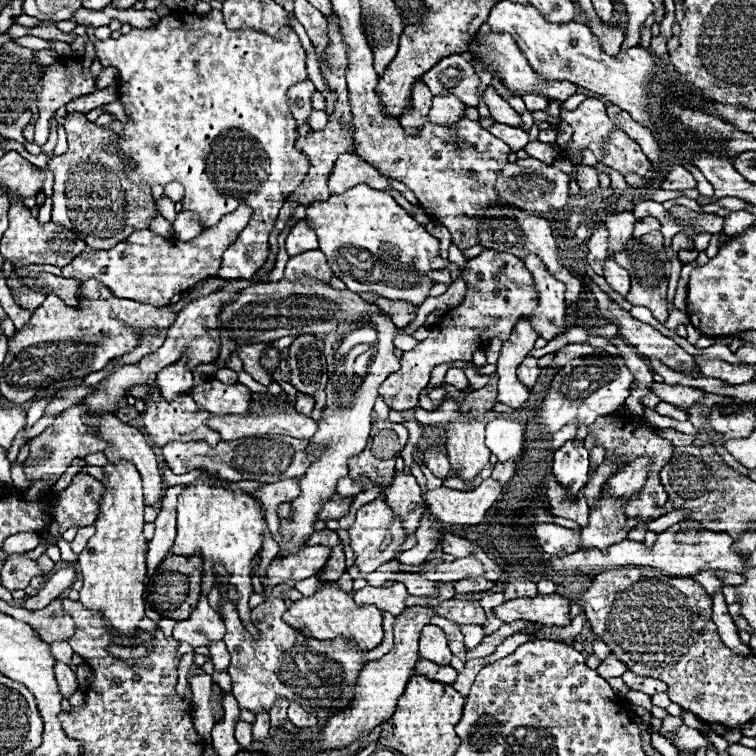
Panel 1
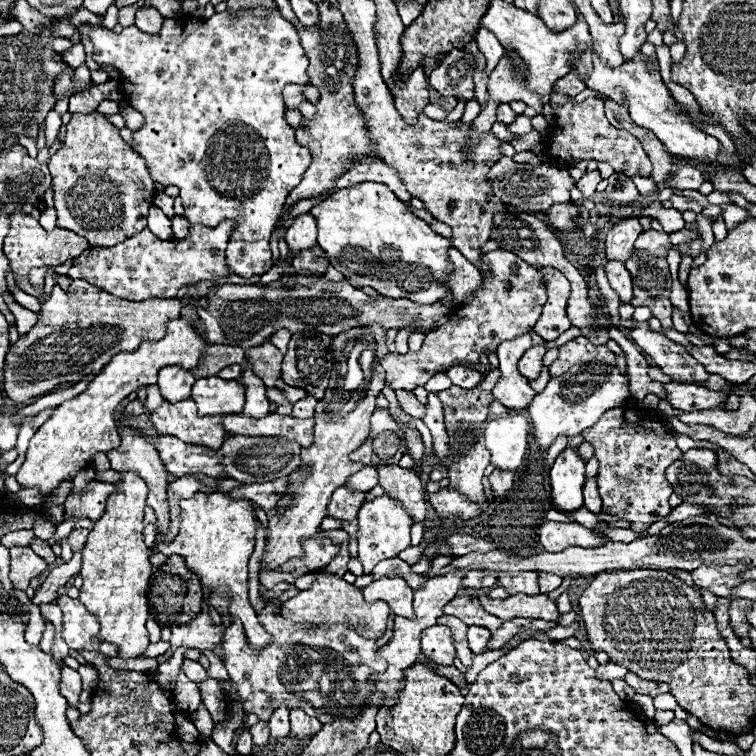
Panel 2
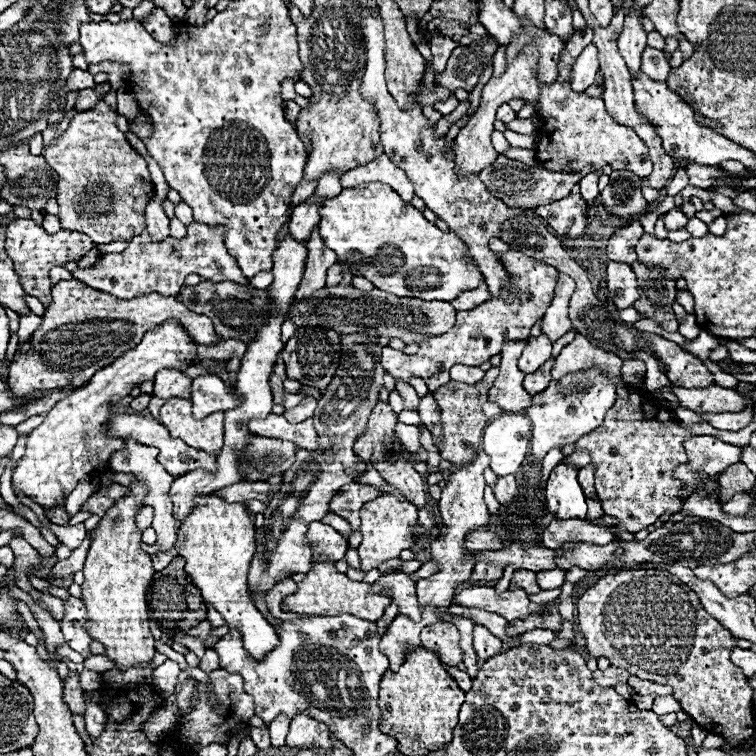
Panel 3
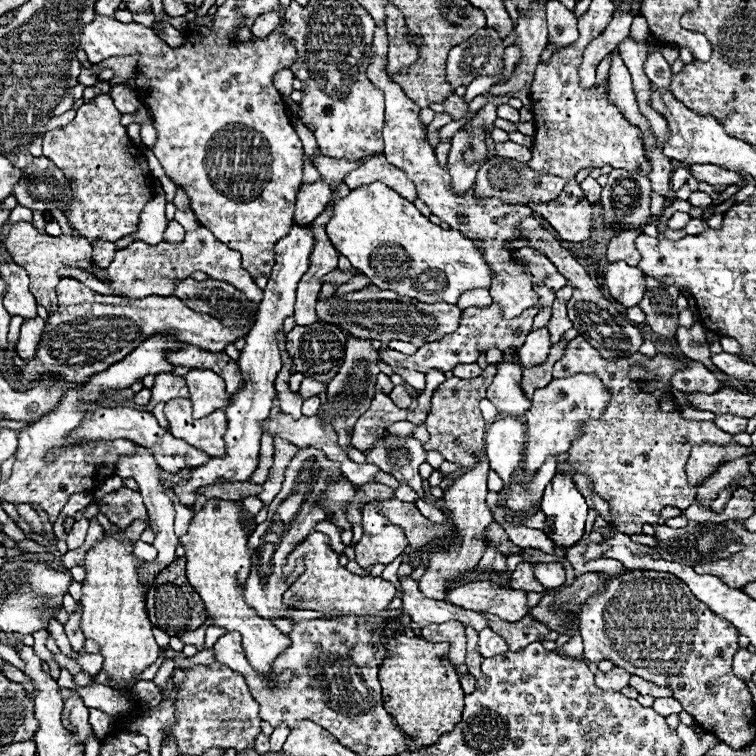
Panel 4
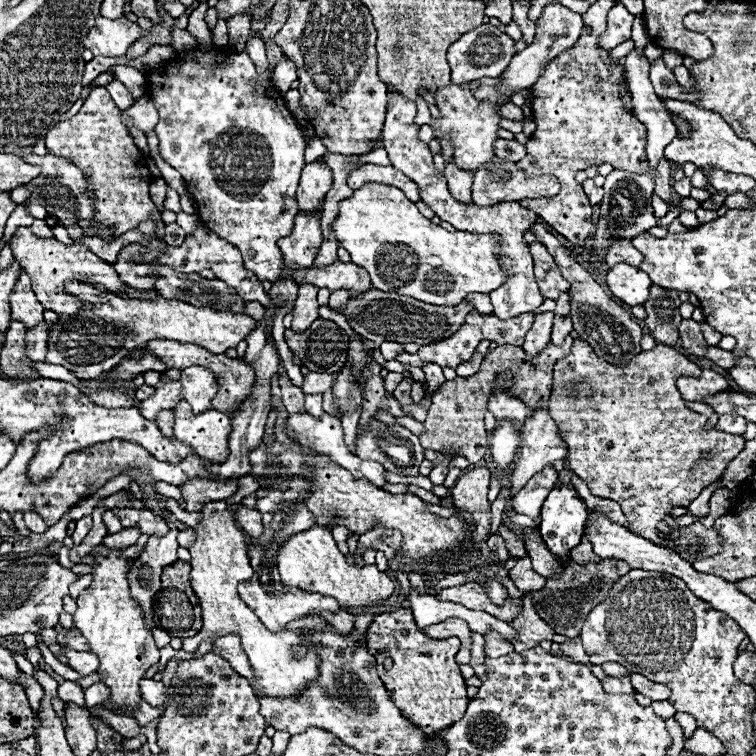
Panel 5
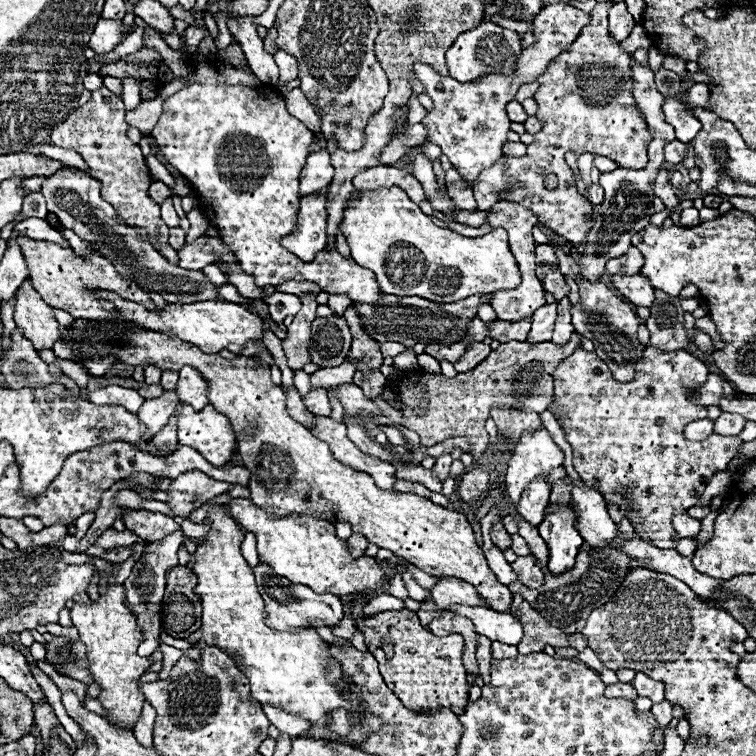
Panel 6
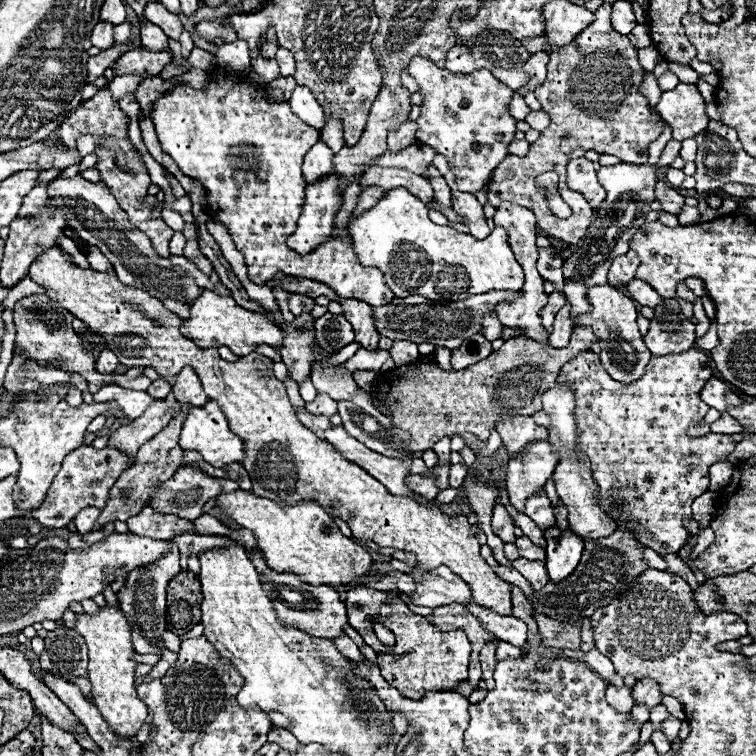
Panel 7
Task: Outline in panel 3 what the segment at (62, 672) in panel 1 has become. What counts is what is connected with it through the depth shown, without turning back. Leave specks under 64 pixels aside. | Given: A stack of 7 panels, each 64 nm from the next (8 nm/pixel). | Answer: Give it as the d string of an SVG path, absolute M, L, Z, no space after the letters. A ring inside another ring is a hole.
M68 670L68 676L64 680L64 698L72 714L84 714L84 692L80 688L80 676L72 670Z

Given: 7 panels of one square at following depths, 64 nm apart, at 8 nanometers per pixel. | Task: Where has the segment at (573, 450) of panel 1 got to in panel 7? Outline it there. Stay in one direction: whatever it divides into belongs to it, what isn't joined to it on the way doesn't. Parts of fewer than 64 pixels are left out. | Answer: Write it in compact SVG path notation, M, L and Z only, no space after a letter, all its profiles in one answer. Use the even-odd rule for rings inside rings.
M552 526L544 532L544 538L548 542L546 550L546 568L554 582L560 582L562 578L568 578L574 568L580 562L584 540L574 532L560 532L558 526Z

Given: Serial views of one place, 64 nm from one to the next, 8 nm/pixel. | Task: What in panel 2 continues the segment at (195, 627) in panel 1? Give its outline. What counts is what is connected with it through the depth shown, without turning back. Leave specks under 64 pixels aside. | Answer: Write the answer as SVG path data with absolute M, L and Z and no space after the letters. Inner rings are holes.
M202 602L202 610L196 618L192 618L188 624L172 626L172 650L178 646L188 646L196 650L212 650L222 642L224 636L224 624L214 624L208 612L208 604Z

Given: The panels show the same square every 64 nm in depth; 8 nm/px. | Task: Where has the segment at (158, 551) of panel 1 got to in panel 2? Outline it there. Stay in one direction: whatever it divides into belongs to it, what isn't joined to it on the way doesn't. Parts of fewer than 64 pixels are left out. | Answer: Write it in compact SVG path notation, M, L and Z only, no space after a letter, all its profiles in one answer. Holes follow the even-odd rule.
M184 476L176 482L170 482L168 486L168 506L170 506L170 528L166 530L166 534L162 534L160 530L156 532L156 544L170 544L174 534L178 532L180 526L180 508L178 508L178 500L182 498L190 498L192 494L196 494L196 490L212 490L210 486L206 486L200 480L194 480L190 476Z

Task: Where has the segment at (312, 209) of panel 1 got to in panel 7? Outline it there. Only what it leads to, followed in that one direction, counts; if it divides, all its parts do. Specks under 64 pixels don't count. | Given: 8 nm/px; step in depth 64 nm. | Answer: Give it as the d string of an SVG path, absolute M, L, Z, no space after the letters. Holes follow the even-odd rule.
M406 188L388 190L372 208L350 220L348 230L362 266L382 270L386 286L398 298L420 294L438 302L456 302L492 290L516 292L524 282L506 230L494 228L490 236L478 240L450 226L438 226L428 218L428 208Z

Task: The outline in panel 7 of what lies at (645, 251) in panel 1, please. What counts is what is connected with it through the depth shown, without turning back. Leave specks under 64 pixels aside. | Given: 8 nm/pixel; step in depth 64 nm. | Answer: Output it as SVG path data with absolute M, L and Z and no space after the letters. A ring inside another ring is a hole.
M662 298L662 302L664 304L654 308L654 318L650 320L650 330L644 336L644 342L654 356L682 354L696 342L694 324L682 314L678 300Z

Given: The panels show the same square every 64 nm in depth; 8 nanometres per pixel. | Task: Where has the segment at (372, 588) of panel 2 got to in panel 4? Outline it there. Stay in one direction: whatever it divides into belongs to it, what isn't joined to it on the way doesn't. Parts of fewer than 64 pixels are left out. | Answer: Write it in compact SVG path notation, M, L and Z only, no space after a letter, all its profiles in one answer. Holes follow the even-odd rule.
M410 576L400 578L396 588L402 598L402 612L410 614L412 622L420 624L420 628L428 624L442 624L448 620L470 624L476 630L482 630L486 626L486 620L480 616L480 612L462 610L460 606L448 602L430 602L430 598L422 598L416 580L412 580Z

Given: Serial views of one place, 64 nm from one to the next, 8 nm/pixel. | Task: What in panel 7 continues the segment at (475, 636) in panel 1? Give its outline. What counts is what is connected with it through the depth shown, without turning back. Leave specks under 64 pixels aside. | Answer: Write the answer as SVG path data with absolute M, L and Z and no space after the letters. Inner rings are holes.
M498 642L496 644L496 658L498 660L502 660L502 658L518 658L522 652L520 652L520 648L516 648L516 646L510 646L510 644L506 644L506 642Z

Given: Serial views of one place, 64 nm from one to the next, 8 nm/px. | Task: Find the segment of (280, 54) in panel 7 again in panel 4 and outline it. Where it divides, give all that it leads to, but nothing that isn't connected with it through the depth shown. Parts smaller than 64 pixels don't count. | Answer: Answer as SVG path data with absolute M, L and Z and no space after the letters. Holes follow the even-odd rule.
M280 72L278 76L276 76L276 86L278 86L278 90L280 90L280 94L284 96L284 98L288 98L290 94L292 94L292 82L294 82L294 74L292 72Z

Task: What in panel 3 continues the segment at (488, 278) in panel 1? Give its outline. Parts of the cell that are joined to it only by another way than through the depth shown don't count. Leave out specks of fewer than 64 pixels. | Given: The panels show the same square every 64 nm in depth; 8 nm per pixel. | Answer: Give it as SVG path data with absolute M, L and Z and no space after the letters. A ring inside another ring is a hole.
M516 250L496 252L496 258L506 268L512 288L508 286L508 290L500 292L500 296L490 296L484 304L480 304L472 310L458 312L456 324L448 332L422 342L420 350L416 354L404 354L404 352L398 352L398 350L392 350L386 346L382 350L380 364L392 378L402 380L402 382L410 382L410 378L428 380L432 374L450 370L454 364L480 366L482 362L490 360L490 356L498 354L502 344L530 336L532 326L536 324L538 318L542 318L542 314L552 298L552 292L554 292L554 286L558 280L556 278L558 272L552 266L534 262Z

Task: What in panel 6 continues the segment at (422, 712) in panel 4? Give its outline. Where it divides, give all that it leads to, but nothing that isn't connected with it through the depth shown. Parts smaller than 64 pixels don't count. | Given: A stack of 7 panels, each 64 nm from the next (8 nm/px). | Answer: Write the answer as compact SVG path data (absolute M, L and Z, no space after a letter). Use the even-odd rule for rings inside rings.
M356 598L352 602L352 616L356 620L356 626L364 632L368 650L376 656L380 664L380 674L386 686L394 690L398 700L408 710L414 712L430 712L430 710L438 710L440 706L446 706L458 716L464 714L464 708L468 704L468 682L466 682L466 668L462 666L462 650L464 650L462 636L452 634L438 638L430 634L418 622L416 612L408 608L380 612L364 622L358 622L366 602L368 598ZM384 640L390 640L394 646L394 656L390 660L382 652Z

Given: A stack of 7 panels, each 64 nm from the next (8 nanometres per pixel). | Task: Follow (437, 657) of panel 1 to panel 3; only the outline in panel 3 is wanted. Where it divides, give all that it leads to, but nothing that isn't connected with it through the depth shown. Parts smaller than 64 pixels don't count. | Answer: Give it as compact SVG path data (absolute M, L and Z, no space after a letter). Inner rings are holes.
M446 622L426 626L422 630L422 646L426 650L432 650L434 654L438 654L440 662L444 662L448 666L456 666L462 660L458 630L456 630L456 626L450 626Z

